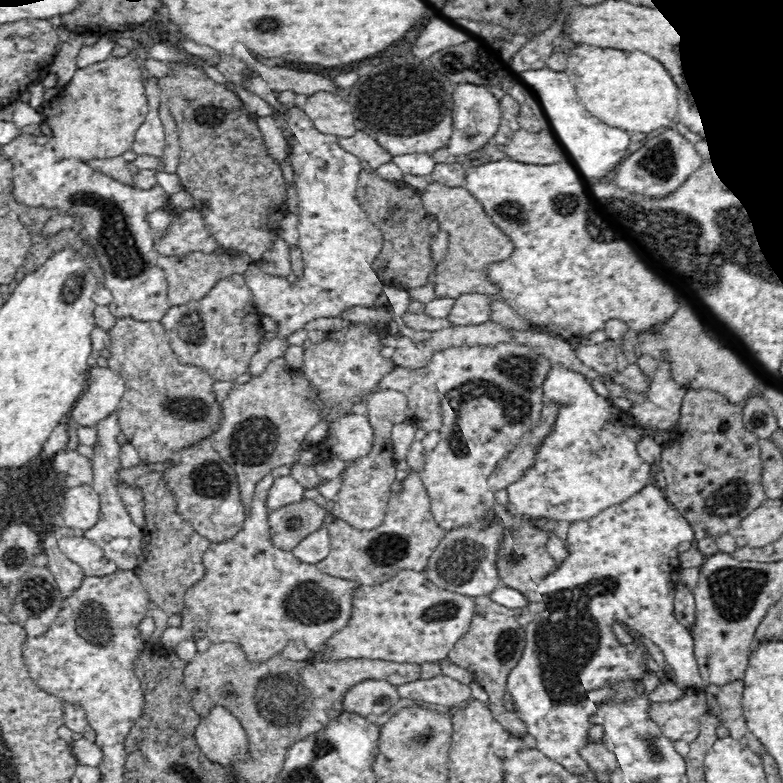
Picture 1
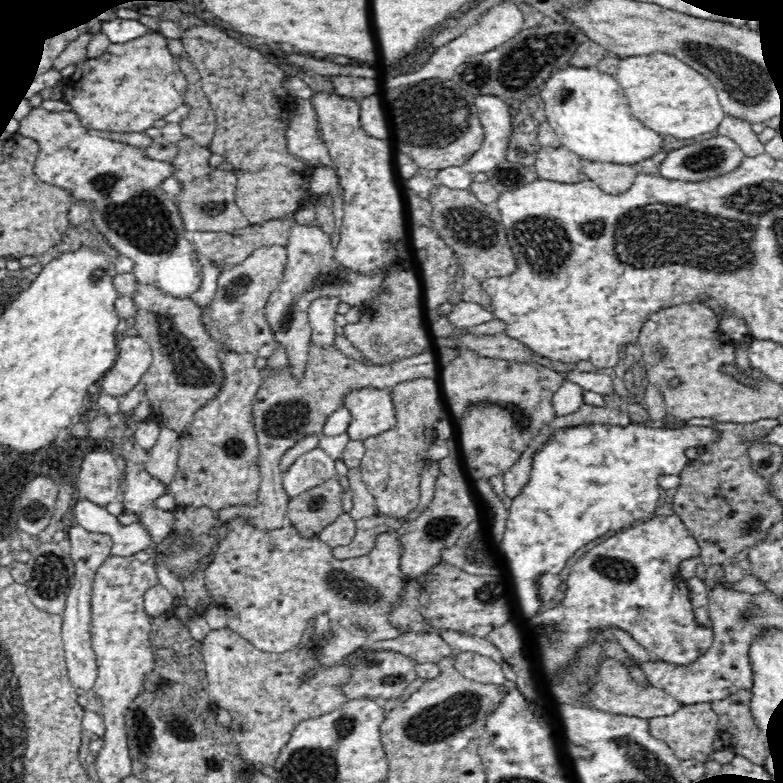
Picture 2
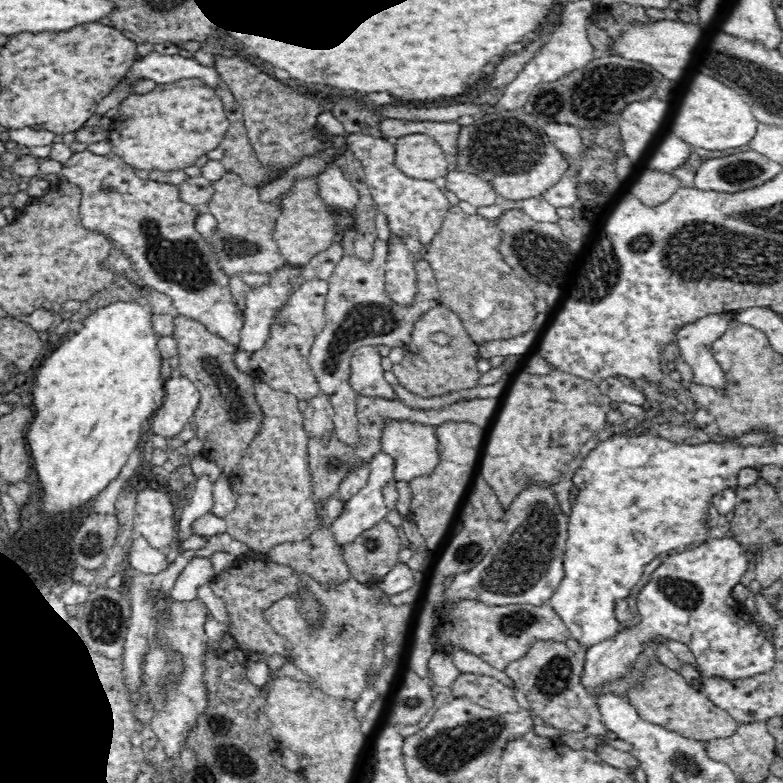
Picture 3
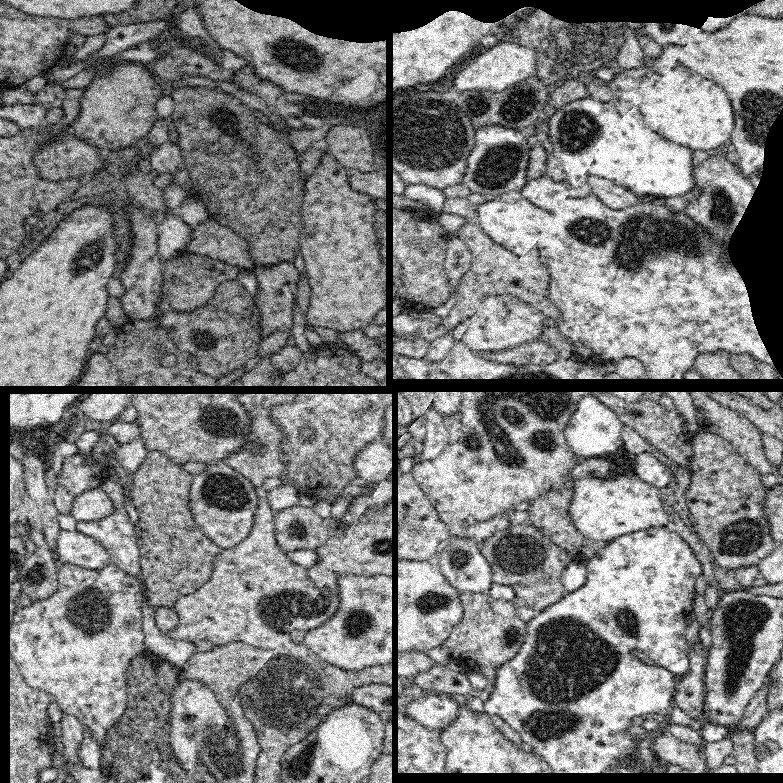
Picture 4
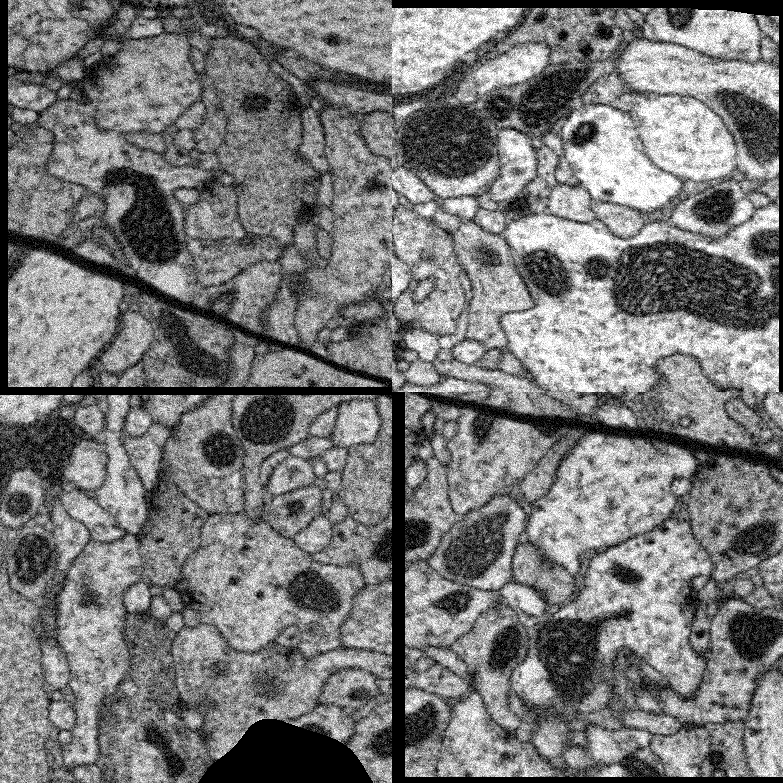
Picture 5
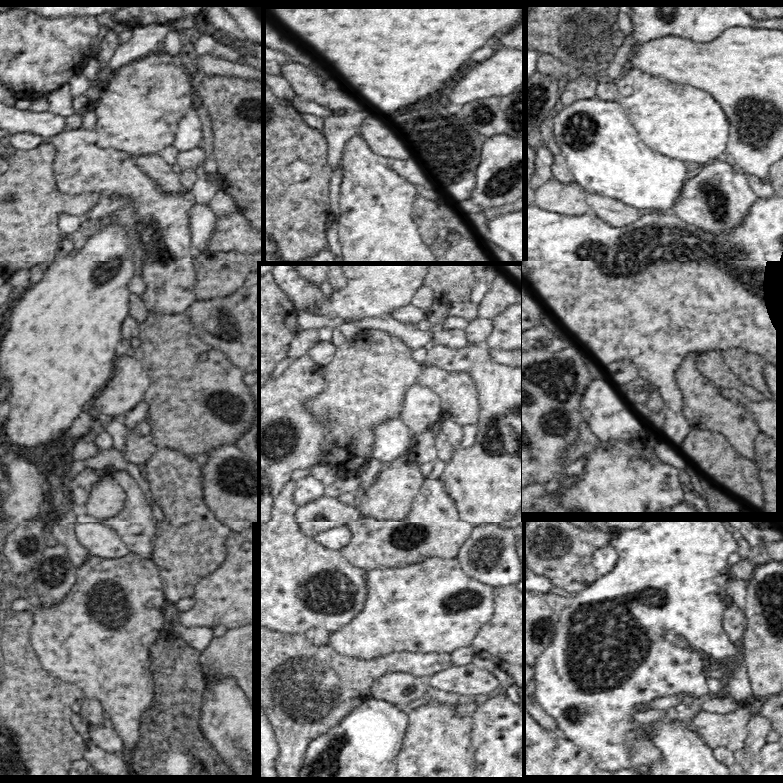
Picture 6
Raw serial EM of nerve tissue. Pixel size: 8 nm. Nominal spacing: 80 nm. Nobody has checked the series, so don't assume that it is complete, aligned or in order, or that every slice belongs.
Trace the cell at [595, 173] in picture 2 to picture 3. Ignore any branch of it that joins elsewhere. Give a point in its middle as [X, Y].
[649, 186]

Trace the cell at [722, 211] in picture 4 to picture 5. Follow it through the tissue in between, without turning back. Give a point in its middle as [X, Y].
[713, 212]

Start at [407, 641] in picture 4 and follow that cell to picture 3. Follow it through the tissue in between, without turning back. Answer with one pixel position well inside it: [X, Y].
[499, 634]

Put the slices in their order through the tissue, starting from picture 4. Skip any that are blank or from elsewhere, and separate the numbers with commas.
4, 6, 1, 5, 2, 3

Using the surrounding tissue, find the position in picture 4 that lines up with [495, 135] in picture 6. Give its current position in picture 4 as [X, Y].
[490, 123]

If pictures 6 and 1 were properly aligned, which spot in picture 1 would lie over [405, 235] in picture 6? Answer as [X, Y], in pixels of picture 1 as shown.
[353, 213]

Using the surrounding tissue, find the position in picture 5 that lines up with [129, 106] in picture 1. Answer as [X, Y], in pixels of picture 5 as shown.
[179, 84]

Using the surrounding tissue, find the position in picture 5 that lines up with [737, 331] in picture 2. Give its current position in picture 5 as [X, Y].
[734, 384]

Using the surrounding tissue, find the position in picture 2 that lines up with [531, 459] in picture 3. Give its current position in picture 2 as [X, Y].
[477, 440]

